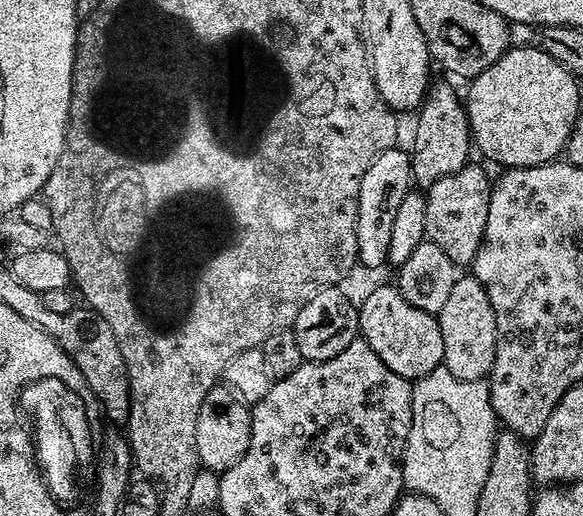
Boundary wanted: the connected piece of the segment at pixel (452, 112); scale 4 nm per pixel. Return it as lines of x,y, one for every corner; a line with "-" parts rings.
433,81
429,85
416,116
416,135
410,145
412,181
417,187
427,188
442,180
442,176
450,176
469,165
468,149
471,151
474,143
468,128
468,111
462,105
461,95
459,98
448,82

